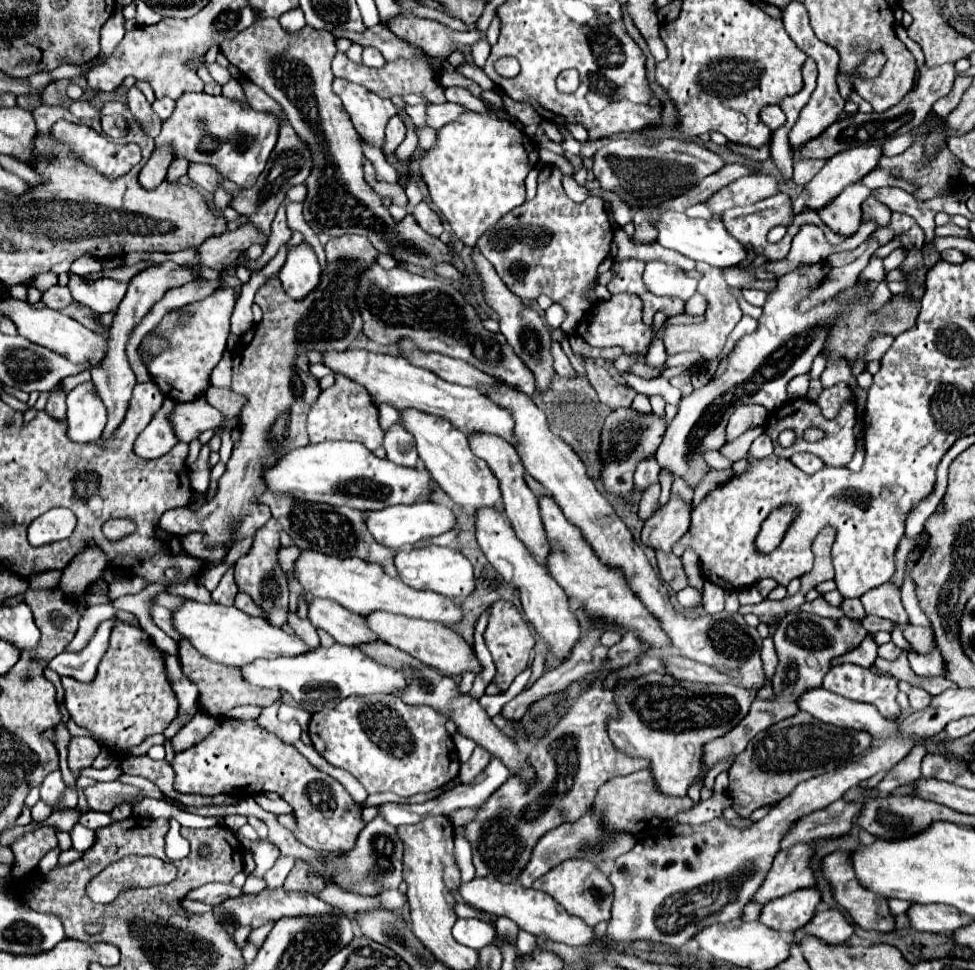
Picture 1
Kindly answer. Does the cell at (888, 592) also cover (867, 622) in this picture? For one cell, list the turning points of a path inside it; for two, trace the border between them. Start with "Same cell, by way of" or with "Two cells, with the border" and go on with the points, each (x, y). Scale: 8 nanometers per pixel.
Two cells, with the border (866, 615), (868, 616), (871, 614), (874, 616), (879, 616), (881, 618), (888, 619), (889, 621), (892, 621), (896, 624)

